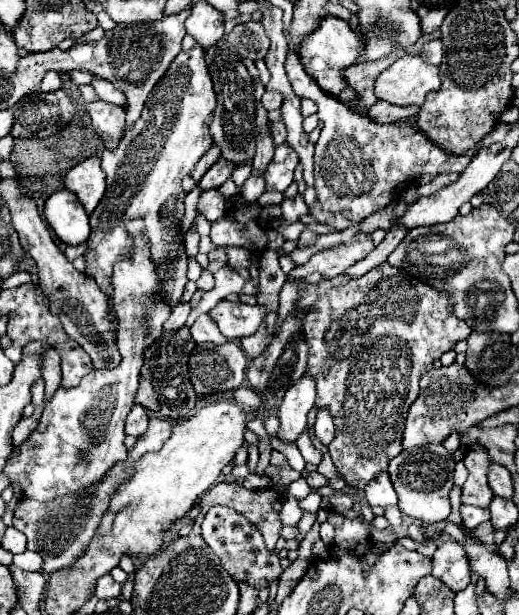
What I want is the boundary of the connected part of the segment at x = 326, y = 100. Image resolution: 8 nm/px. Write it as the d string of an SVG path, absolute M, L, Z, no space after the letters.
M287 54L285 70L293 92L299 98L311 98L317 102L317 114L323 122L319 142L315 144L315 190L319 198L315 218L321 224L345 230L365 216L385 208L393 198L401 196L411 182L419 180L421 174L435 176L441 172L461 172L471 162L469 156L473 150L455 156L437 148L421 130L405 122L381 126L367 116L351 112L317 86L317 82L303 70L297 54Z

